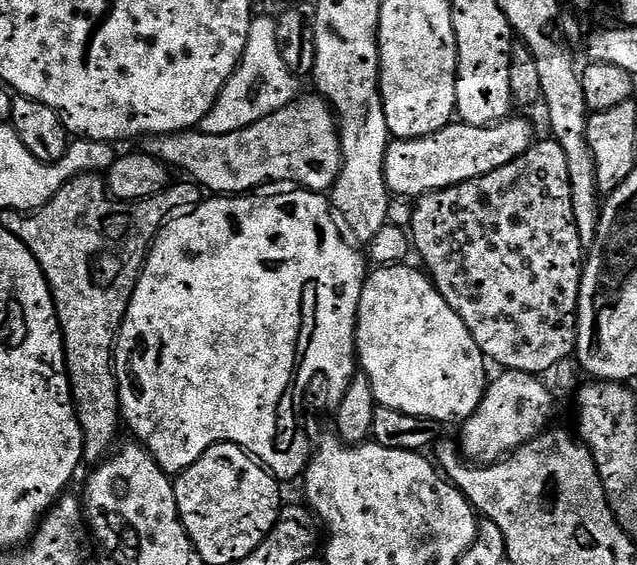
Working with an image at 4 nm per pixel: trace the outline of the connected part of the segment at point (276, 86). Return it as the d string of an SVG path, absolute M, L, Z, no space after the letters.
M250 39L246 43L242 59L234 73L230 75L225 88L227 111L231 115L251 115L247 117L272 115L277 109L284 108L295 98L302 96L301 83L303 83L302 78L292 73L282 61L279 46L274 39L267 41Z

